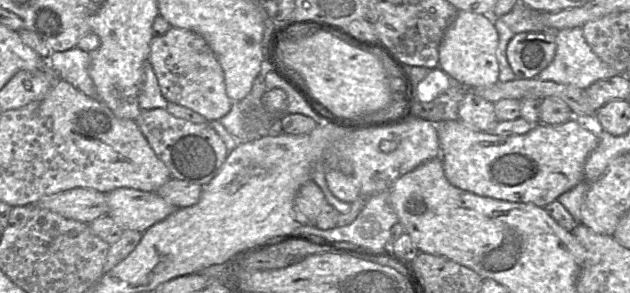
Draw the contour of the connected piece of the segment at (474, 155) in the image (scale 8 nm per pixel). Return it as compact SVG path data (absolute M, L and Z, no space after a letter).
M572 118L559 125L537 123L526 134L500 136L474 129L461 120L434 122L438 133L440 157L447 180L454 186L479 196L508 202L532 203L544 207L584 180L584 167L590 153L597 147L597 131L591 131Z

